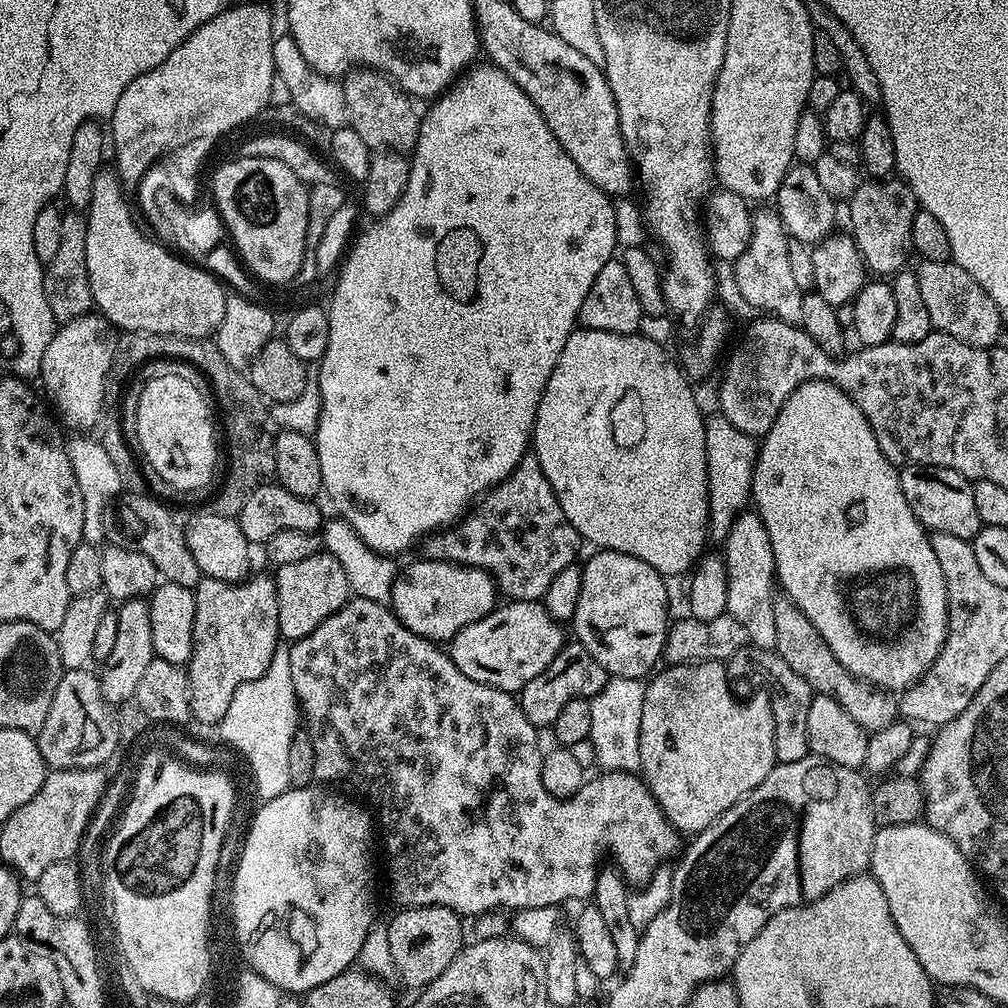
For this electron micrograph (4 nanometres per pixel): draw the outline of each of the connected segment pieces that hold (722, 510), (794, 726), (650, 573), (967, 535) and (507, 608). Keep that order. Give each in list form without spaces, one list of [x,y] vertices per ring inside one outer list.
[[[719,414],[709,415],[704,421],[706,430],[706,474],[708,475],[708,531],[717,541],[722,542],[730,534],[730,526],[737,516],[749,507],[752,498],[752,479],[756,469],[758,455],[757,437],[742,434],[738,426],[730,426],[730,422]]]
[[[749,646],[738,650],[726,661],[729,677],[752,679],[763,691],[767,692],[772,703],[774,714],[774,754],[777,764],[786,762],[802,762],[802,758],[810,755],[808,750],[808,735],[806,725],[810,714],[810,702],[813,698],[812,687],[802,678],[802,674],[794,674],[789,664],[780,656],[779,652],[770,648]]]
[[[611,550],[593,551],[588,561],[583,561],[582,590],[578,593],[578,606],[574,610],[570,627],[576,631],[575,639],[608,671],[609,677],[643,681],[657,671],[664,655],[664,643],[668,637],[668,588],[665,577],[654,566],[642,562],[625,552]]]
[[[905,464],[899,473],[902,494],[906,494],[906,506],[914,510],[914,518],[918,518],[929,533],[954,534],[954,538],[971,541],[979,534],[982,525],[974,502],[973,481],[949,468],[929,464]]]
[[[534,600],[504,602],[486,614],[486,618],[462,626],[446,651],[466,678],[516,694],[530,682],[530,678],[538,678],[564,648],[566,637],[560,628],[563,628],[561,621],[554,619],[543,603]]]

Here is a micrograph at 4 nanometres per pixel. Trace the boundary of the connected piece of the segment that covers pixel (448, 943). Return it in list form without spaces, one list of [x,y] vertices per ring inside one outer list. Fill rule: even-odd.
[[[422,906],[421,908],[400,908],[397,916],[386,924],[390,942],[390,958],[396,967],[396,976],[415,990],[427,988],[450,962],[466,946],[464,924],[459,912],[446,906]]]

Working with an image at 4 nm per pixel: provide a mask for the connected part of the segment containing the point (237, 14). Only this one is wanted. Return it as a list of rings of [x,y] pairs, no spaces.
[[[244,4],[241,8],[225,7],[214,18],[187,36],[180,45],[154,70],[144,72],[118,98],[110,117],[110,148],[116,151],[114,171],[125,189],[136,190],[147,171],[161,158],[167,157],[164,148],[184,140],[184,136],[204,136],[204,132],[230,133],[231,128],[252,120],[269,107],[272,99],[272,82],[276,76],[272,43],[272,16],[260,4]]]

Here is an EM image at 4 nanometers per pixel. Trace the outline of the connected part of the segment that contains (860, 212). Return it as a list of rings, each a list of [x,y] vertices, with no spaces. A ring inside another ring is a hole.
[[[868,178],[854,190],[851,200],[847,201],[848,220],[852,223],[850,235],[855,240],[858,250],[864,259],[865,269],[880,278],[892,278],[905,267],[912,251],[912,227],[918,211],[916,195],[910,186],[899,178]]]

